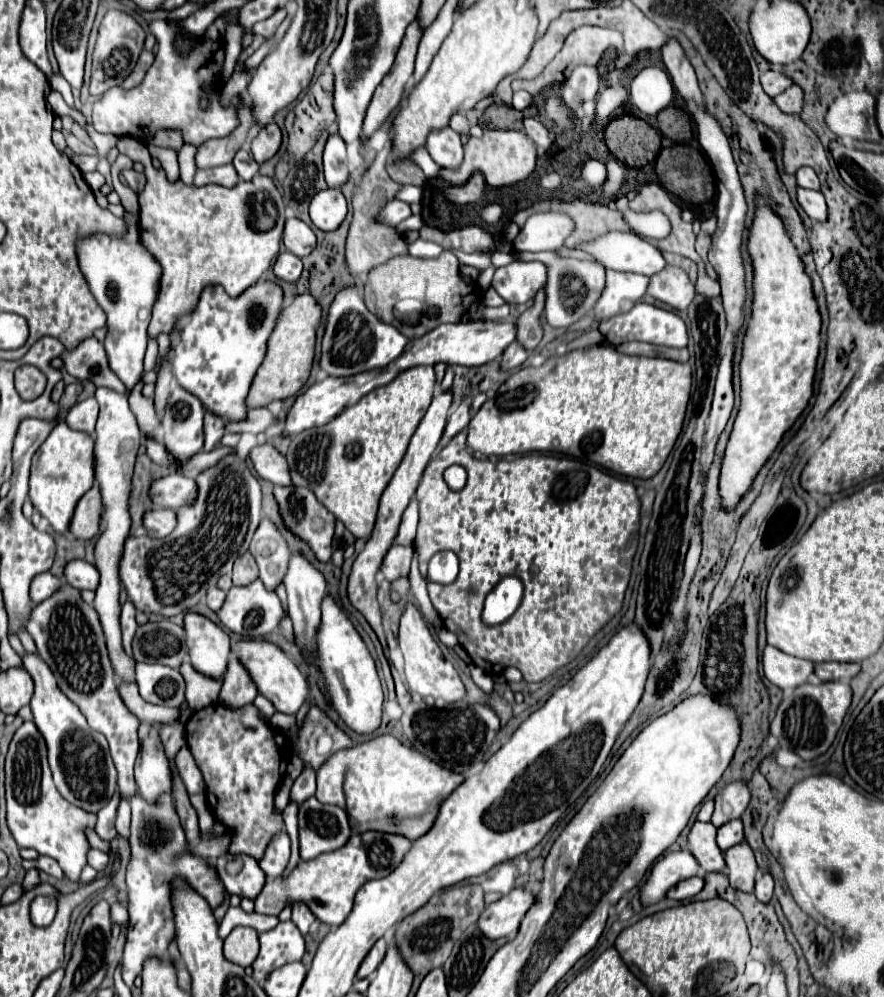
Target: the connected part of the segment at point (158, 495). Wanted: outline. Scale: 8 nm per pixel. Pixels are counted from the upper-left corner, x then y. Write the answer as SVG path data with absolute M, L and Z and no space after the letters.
M170 473L170 475L154 481L150 495L152 495L152 501L156 507L178 511L178 509L182 509L182 505L194 503L196 485L194 485L192 477L186 477L180 473Z

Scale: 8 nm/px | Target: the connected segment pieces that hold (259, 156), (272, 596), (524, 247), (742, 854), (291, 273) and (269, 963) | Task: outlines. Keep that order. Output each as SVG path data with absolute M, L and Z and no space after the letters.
M268 123L258 131L258 135L252 141L252 157L258 163L264 163L276 155L276 151L282 145L282 131L276 123Z
M262 579L252 581L252 585L248 585L248 587L232 587L226 595L222 609L218 611L222 625L226 629L242 635L244 639L262 639L262 637L270 635L274 629L278 629L284 615L286 615L286 611L284 611L282 601L276 595L276 591L266 589L262 585Z
M564 213L532 215L514 239L518 251L558 251L564 239L572 233L574 223Z
M746 841L726 851L726 865L728 865L730 885L738 891L752 893L756 873L758 873L758 863L754 859L750 845L746 845Z
M284 251L284 253L278 255L278 259L274 263L274 275L278 279L298 281L300 279L300 273L302 273L302 261L294 253Z
M282 921L260 935L260 953L252 963L254 979L264 981L274 969L300 961L304 955L304 935L292 921Z

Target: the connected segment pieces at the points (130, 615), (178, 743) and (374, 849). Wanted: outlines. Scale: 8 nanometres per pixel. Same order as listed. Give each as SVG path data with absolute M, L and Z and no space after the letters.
M126 601L126 603L122 605L120 625L122 625L122 645L124 645L126 655L130 655L130 657L132 657L132 639L134 639L134 633L136 633L134 613L136 613L136 607L134 607L130 601Z
M176 723L176 725L162 725L160 727L160 739L164 743L166 755L172 761L174 755L178 753L180 747L186 745L186 735L184 735L184 725Z
M366 831L362 835L352 835L342 849L322 853L310 861L300 861L288 879L270 879L254 901L254 905L258 907L256 913L278 916L286 901L304 901L322 923L342 925L342 921L346 921L346 917L350 915L358 889L370 879L382 879L390 875L390 871L394 871L398 863L402 863L404 855L410 851L410 845L412 841L408 837L390 833Z

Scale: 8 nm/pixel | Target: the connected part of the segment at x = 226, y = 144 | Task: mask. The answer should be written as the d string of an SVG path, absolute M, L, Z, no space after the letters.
M244 93L244 101L240 107L242 107L242 109L238 109L240 127L234 129L234 133L230 133L230 137L210 139L198 147L198 151L196 151L196 167L198 169L230 163L234 159L234 153L246 143L250 127L254 125L254 117L250 111L250 97L246 93Z

